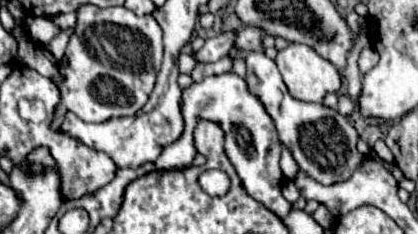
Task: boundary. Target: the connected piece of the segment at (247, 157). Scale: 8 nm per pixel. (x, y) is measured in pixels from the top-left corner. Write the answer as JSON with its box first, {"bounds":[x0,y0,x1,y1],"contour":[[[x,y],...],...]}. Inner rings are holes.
{"bounds":[155,72,291,218],"contour":[[[227,72],[221,76],[209,76],[203,82],[193,82],[189,88],[183,90],[181,112],[185,118],[185,132],[177,142],[169,144],[161,152],[161,156],[155,162],[159,170],[173,170],[173,168],[189,166],[191,164],[191,134],[199,118],[217,122],[221,130],[225,132],[225,154],[231,160],[233,168],[237,170],[243,188],[255,200],[265,204],[269,210],[273,210],[281,218],[283,214],[289,214],[291,204],[281,194],[283,172],[279,168],[281,144],[277,138],[277,130],[265,106],[261,106],[261,102],[257,102],[257,98],[249,94],[249,88],[245,86],[245,80],[241,76],[237,76],[235,72]]]}

